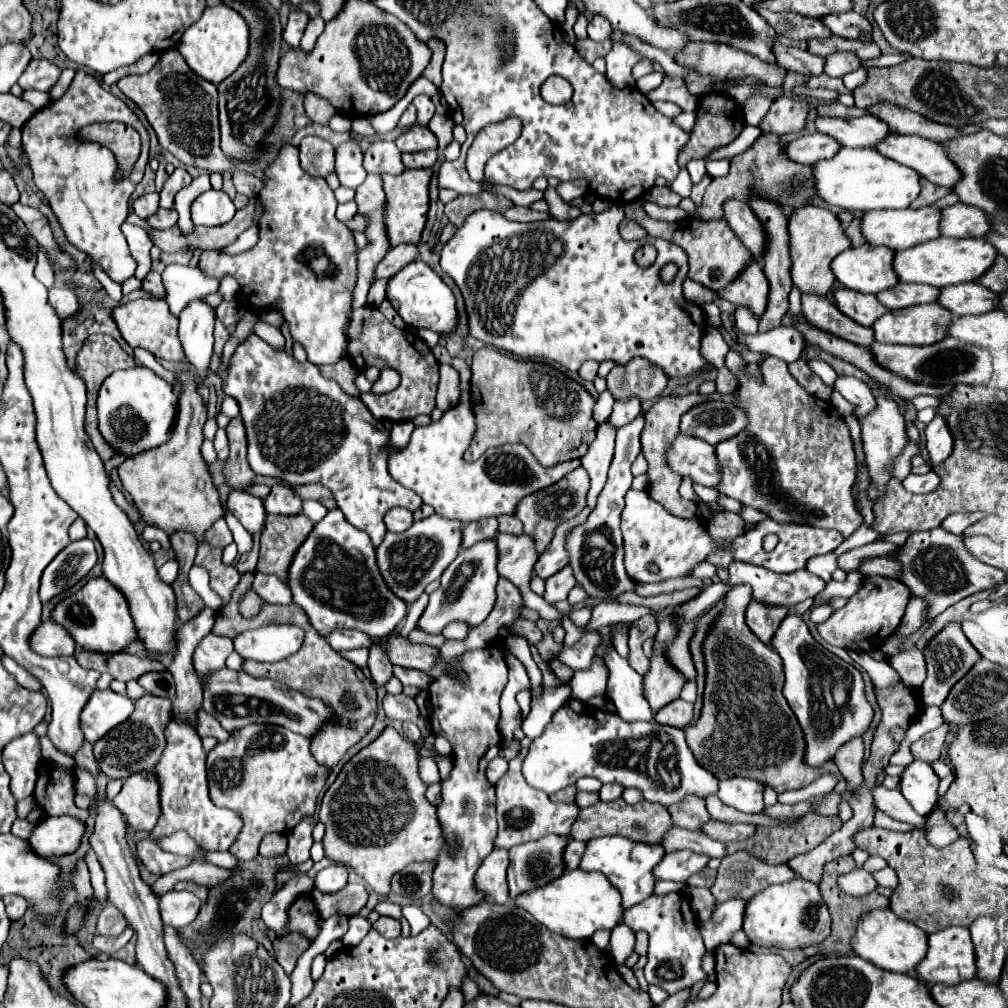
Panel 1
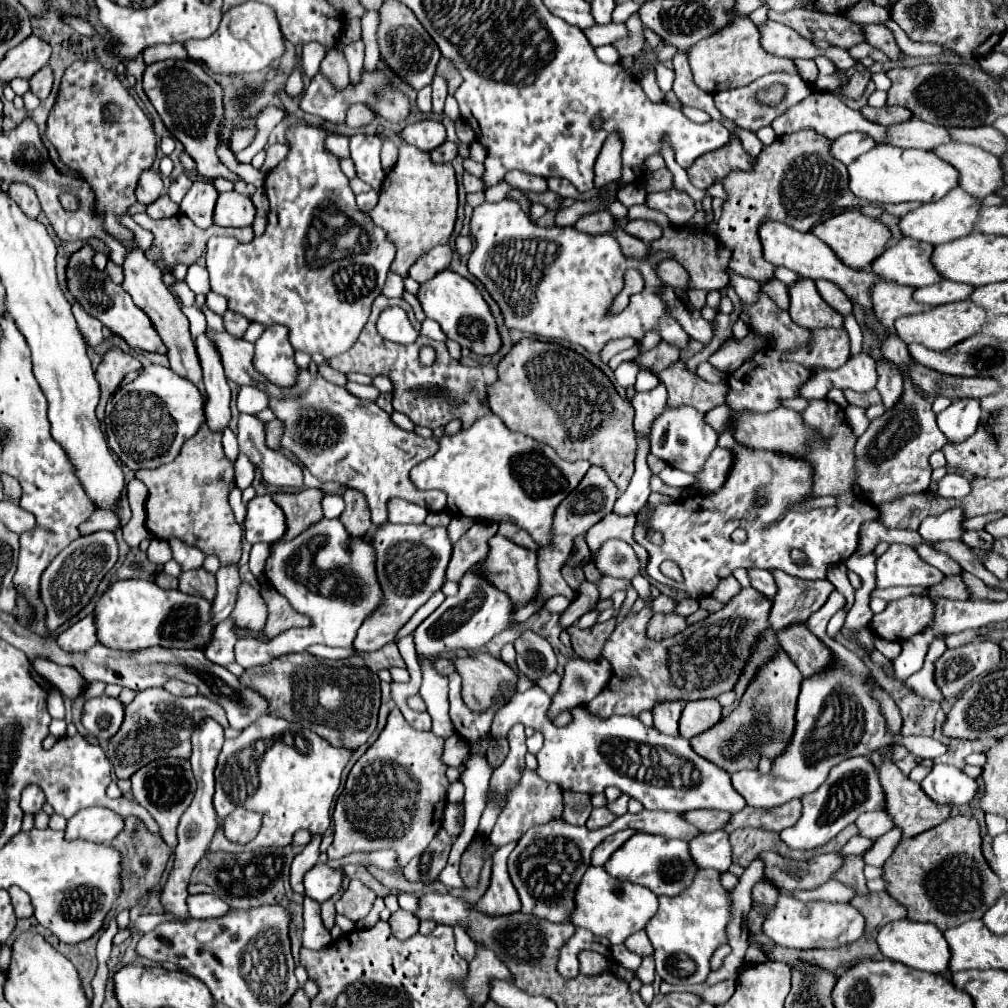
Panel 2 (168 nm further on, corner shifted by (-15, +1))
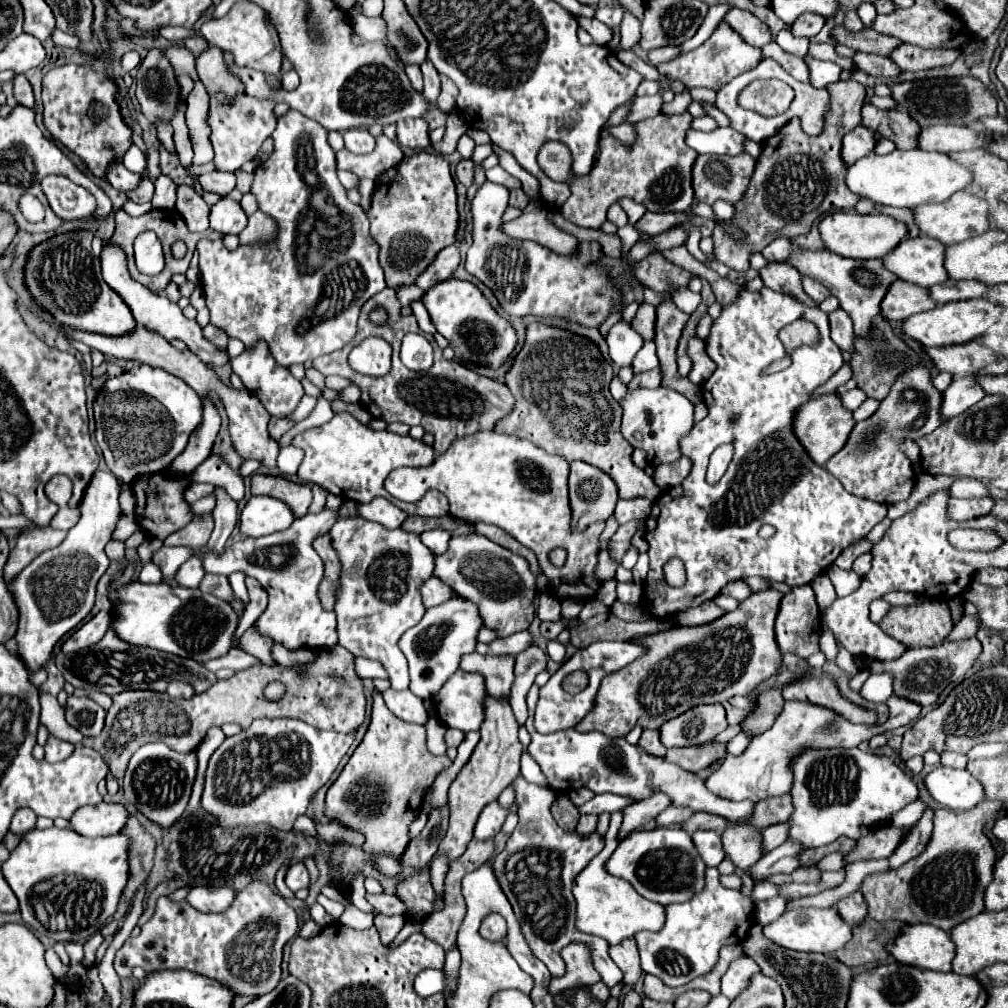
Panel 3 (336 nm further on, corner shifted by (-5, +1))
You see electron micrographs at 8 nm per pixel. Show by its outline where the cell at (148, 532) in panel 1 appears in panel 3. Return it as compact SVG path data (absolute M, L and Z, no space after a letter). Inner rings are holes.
M187 561L181 567L181 573L177 573L175 581L181 583L183 587L199 587L203 575L205 575L205 571L201 569L201 563L199 561Z

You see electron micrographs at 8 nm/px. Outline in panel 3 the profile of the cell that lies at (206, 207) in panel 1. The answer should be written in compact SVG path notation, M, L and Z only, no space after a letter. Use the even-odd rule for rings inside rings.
M223 197L211 207L211 229L223 235L239 235L247 225L247 215L241 205L229 197Z

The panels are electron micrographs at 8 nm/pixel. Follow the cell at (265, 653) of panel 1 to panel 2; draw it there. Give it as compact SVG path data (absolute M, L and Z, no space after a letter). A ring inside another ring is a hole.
M321 519L293 541L273 543L265 575L295 610L311 618L311 627L287 629L271 641L239 639L235 645L235 657L245 669L267 665L283 655L301 653L315 643L349 647L359 625L383 603L383 591L375 575L373 541L367 535L351 537L339 519Z

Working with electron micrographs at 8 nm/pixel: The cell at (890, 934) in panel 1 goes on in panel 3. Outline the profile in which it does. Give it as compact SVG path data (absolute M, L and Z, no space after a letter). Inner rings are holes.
M927 923L905 927L887 949L899 963L933 971L951 971L951 961L955 957L951 935Z

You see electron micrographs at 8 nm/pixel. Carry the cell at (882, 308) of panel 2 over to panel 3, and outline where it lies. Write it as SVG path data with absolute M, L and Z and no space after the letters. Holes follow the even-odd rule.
M897 279L881 303L881 313L889 321L903 321L915 313L929 311L933 307L937 307L937 303L929 297L929 289Z

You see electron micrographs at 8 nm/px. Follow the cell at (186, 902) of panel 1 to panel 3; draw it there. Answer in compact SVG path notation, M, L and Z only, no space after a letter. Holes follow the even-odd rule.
M197 885L189 891L187 901L201 911L221 913L225 911L235 897L235 889L231 885Z

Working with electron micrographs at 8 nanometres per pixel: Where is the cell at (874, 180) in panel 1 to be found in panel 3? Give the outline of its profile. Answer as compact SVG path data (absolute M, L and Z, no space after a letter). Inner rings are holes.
M921 149L911 151L893 151L889 155L869 153L857 163L847 167L847 187L863 197L873 199L881 205L891 207L909 207L925 203L943 203L953 193L963 191L973 181L973 173L959 165L945 153L929 153Z

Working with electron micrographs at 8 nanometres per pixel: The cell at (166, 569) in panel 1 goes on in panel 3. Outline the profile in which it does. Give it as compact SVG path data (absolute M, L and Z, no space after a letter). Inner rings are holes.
M145 563L143 569L141 569L141 575L139 575L139 581L141 583L159 583L161 581L161 571L153 563Z

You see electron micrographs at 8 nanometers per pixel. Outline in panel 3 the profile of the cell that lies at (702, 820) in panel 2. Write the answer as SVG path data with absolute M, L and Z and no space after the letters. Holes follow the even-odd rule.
M671 805L671 807L667 807L661 815L657 815L655 821L657 821L661 827L677 827L677 825L681 825L681 821L687 821L691 815L693 815L691 809Z

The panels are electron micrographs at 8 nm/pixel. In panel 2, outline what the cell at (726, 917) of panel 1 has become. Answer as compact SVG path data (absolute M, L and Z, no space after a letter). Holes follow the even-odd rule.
M759 881L759 883L755 883L751 897L761 907L773 907L775 901L777 901L777 897L779 897L779 889L775 889L775 887Z

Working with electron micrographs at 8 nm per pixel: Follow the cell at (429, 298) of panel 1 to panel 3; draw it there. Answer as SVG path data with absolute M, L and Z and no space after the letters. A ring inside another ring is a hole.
M451 277L449 281L435 285L425 293L423 305L427 307L437 333L441 333L449 341L449 347L453 347L453 351L457 353L455 355L457 359L499 369L501 365L505 365L505 361L509 359L509 355L517 345L517 333L513 325L505 317L501 317L491 307L489 299L469 281L459 281ZM505 331L507 331L507 339L505 339ZM499 335L503 335L503 349L495 349Z

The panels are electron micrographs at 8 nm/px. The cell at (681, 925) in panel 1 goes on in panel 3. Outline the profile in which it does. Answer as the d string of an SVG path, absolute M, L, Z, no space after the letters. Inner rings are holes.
M707 869L707 885L697 897L667 905L667 921L661 933L637 933L635 941L641 955L641 967L645 973L659 977L669 987L681 987L691 979L709 973L719 961L719 949L729 943L729 939L745 937L753 925L755 903L741 891L727 889L719 881L719 869ZM745 923L745 931L739 931L739 925Z

